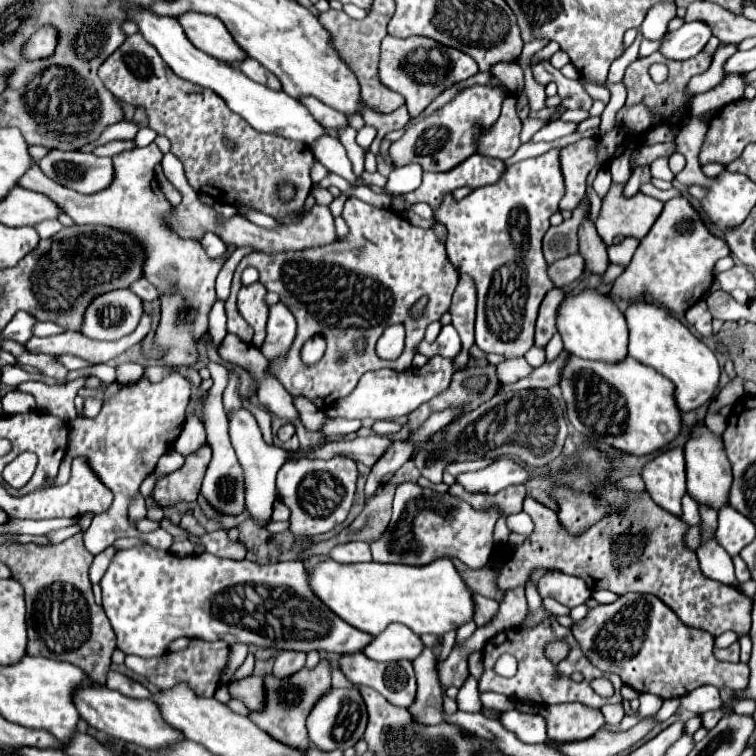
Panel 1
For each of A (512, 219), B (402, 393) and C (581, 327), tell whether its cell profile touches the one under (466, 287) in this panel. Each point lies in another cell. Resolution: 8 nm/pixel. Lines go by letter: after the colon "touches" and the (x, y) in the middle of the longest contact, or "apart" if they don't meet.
A: touches (475, 303)
B: touches (455, 363)
C: apart

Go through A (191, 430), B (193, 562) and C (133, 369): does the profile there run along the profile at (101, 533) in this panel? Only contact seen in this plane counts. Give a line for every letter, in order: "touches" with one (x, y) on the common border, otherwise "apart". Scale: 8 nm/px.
A: touches (181, 430)
B: touches (155, 547)
C: touches (131, 381)

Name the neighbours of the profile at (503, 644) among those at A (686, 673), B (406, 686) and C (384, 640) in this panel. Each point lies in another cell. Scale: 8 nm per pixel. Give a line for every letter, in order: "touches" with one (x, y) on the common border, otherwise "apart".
A: touches (589, 659)
B: apart
C: apart

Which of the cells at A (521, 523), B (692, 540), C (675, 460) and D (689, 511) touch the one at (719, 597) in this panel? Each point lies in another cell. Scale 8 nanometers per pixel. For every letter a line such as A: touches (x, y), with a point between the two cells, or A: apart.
A: touches (531, 520)
B: touches (683, 543)
C: touches (660, 506)
D: touches (683, 521)

